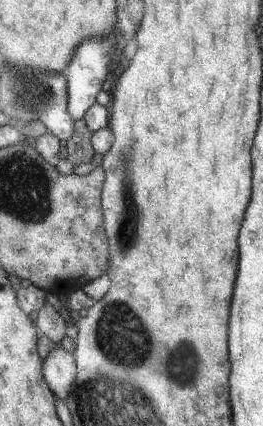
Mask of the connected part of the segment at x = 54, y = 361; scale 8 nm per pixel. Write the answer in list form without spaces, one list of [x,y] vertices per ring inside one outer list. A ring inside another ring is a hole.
[[[56,343],[56,347],[52,347],[50,353],[42,360],[42,377],[55,399],[64,402],[64,397],[76,377],[76,365],[72,353]]]

